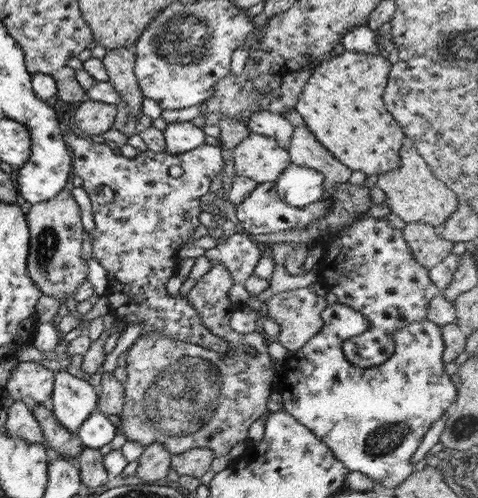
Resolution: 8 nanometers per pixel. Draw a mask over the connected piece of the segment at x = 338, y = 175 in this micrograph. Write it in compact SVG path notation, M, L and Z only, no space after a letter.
M306 127L293 128L290 139L288 140L287 152L289 163L295 166L312 168L314 171L323 175L322 195L319 200L323 201L328 211L333 206L332 190L335 185L345 182L352 170L337 162L311 134Z

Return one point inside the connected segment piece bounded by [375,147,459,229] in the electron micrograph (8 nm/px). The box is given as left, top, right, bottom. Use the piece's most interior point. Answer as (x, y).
(411, 191)

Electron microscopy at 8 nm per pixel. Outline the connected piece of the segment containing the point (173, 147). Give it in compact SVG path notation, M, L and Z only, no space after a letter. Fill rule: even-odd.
M175 122L167 124L162 131L165 147L163 152L169 156L189 152L193 148L198 148L205 143L205 135L200 128L193 126L191 122Z

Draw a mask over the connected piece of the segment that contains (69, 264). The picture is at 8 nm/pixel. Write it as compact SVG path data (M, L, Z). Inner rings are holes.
M66 189L58 192L51 200L31 204L25 214L29 231L29 248L26 258L26 273L41 295L57 298L63 309L65 300L87 278L87 263L81 259L81 234L79 207Z

